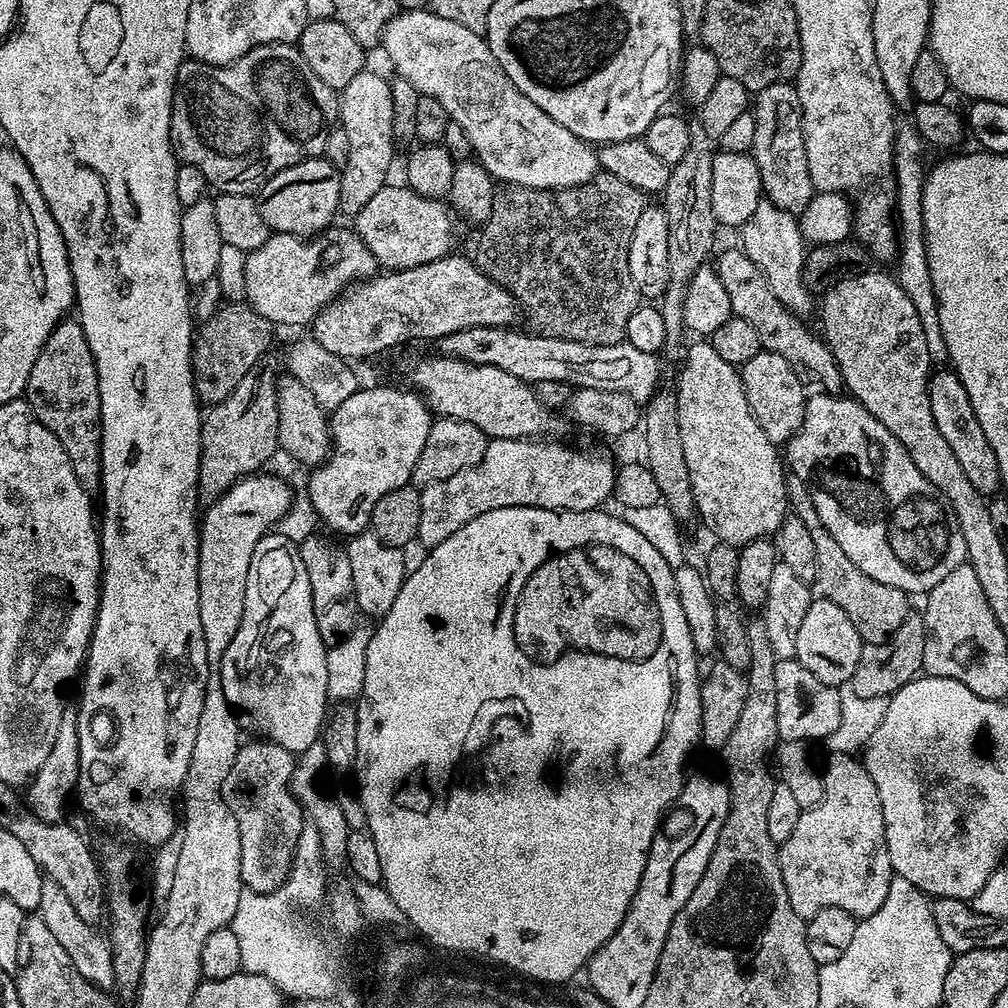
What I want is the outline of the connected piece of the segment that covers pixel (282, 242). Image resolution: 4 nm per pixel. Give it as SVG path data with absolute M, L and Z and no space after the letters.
M329 226L316 236L301 239L285 232L272 232L268 241L258 250L247 253L244 260L244 296L243 299L250 307L262 314L274 326L280 324L311 325L316 316L331 300L336 299L346 288L353 284L369 279L378 272L378 265L374 254L362 242L360 235L351 227L336 228Z

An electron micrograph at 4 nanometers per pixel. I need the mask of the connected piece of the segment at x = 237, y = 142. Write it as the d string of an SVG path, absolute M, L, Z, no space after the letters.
M263 44L254 50L250 50L242 58L238 58L232 64L203 64L201 60L186 58L178 66L176 75L176 89L172 99L172 113L170 114L170 138L176 150L176 159L180 164L198 166L202 174L206 174L209 185L220 194L242 194L250 196L259 193L260 187L274 174L286 170L303 160L311 160L324 156L326 138L331 134L333 128L337 127L340 119L340 97L337 89L326 86L310 66L306 66L306 58L302 58L299 47L296 44Z

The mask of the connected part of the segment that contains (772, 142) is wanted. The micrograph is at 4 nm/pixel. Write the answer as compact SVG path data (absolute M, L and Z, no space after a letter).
M795 83L766 86L761 92L755 93L750 111L754 118L754 146L750 155L756 159L760 171L763 195L782 210L799 214L812 201L814 189L810 178L810 166L806 166L806 142L802 138L802 106L798 102Z

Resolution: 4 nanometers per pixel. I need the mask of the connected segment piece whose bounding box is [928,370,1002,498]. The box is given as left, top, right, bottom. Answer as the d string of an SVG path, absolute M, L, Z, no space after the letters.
M936 370L928 377L928 393L930 394L930 410L934 414L934 422L938 431L946 438L950 450L954 450L954 458L962 465L966 478L970 478L974 490L978 490L986 498L992 498L1001 491L998 458L994 458L994 450L990 450L990 442L986 442L986 434L982 434L982 425L978 423L978 414L974 414L974 406L970 406L970 394L966 394L966 386L951 370Z

